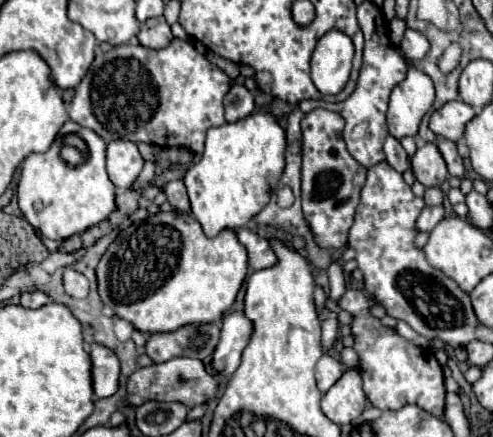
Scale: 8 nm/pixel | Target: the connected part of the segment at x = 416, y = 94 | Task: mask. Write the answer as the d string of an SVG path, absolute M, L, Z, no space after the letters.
M400 49L398 52L409 62L409 67L407 77L391 93L387 123L389 123L389 135L393 135L395 139L403 139L417 135L423 115L433 105L435 89L433 81L425 73L417 71Z

